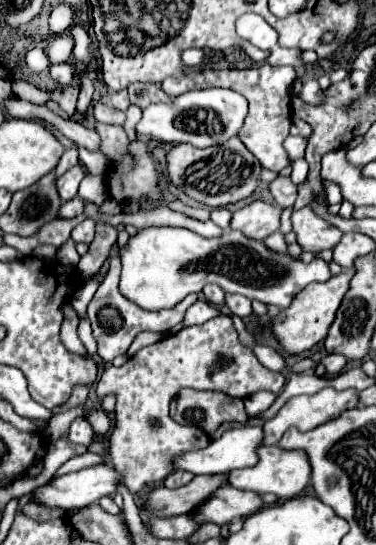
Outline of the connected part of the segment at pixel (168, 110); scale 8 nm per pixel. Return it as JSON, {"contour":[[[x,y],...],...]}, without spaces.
{"contour":[[[207,88],[207,90],[191,90],[187,94],[177,96],[171,104],[151,104],[143,110],[143,118],[135,126],[137,136],[147,136],[159,142],[189,142],[197,148],[209,148],[225,142],[235,136],[243,126],[243,118],[247,116],[247,100],[227,88]]]}

